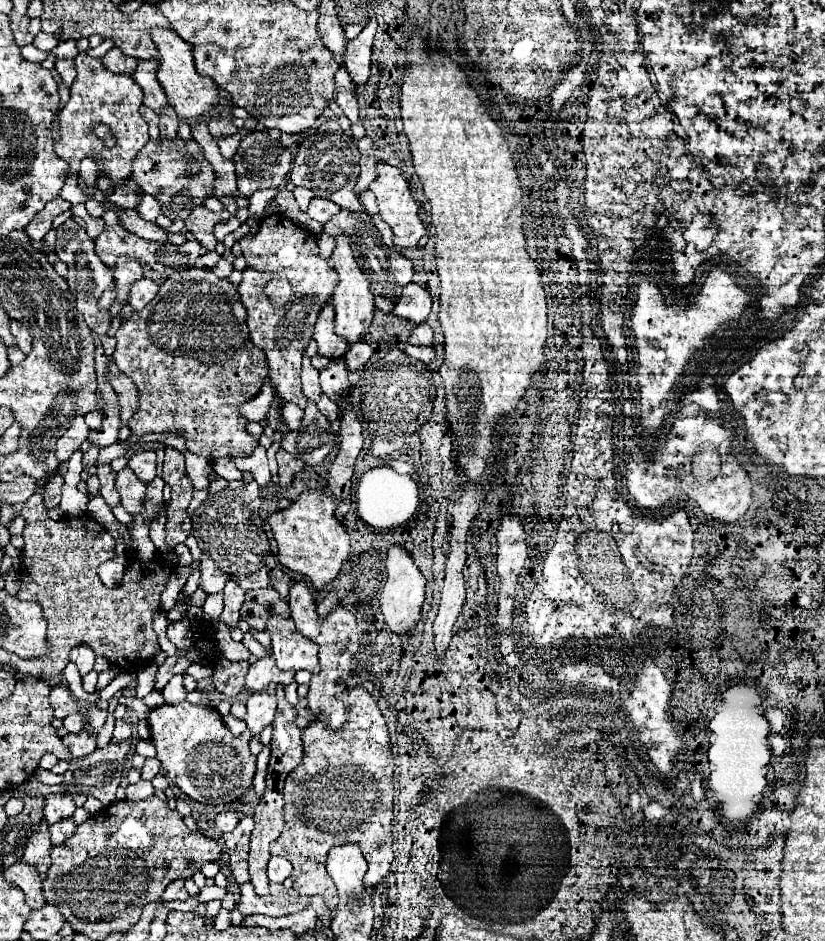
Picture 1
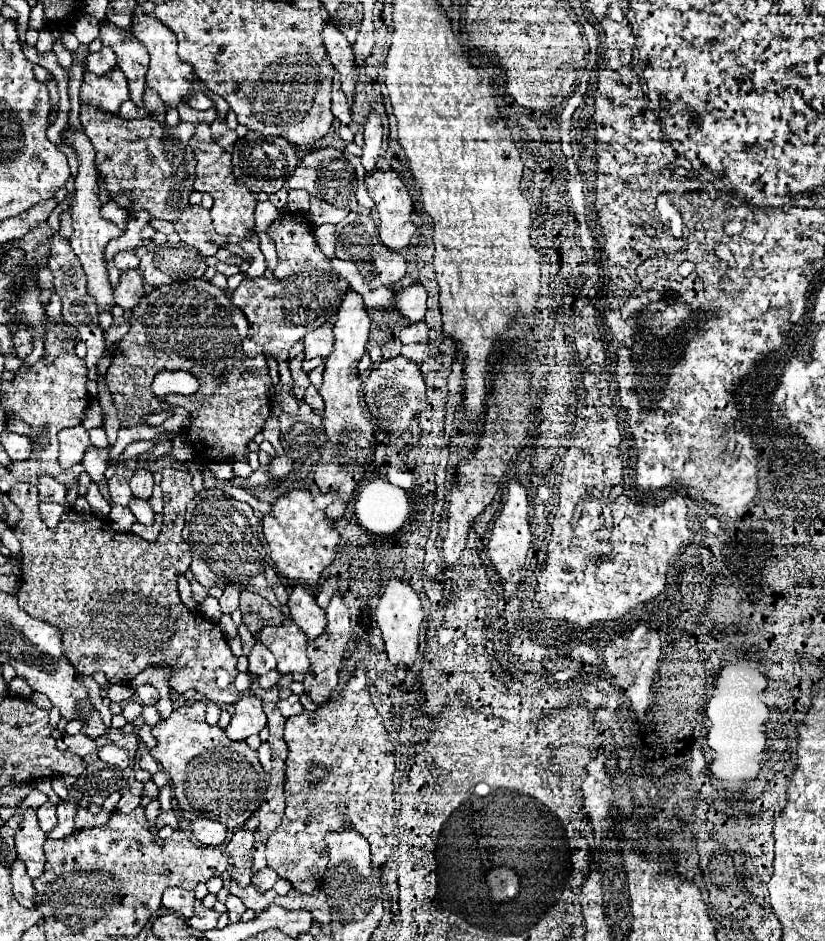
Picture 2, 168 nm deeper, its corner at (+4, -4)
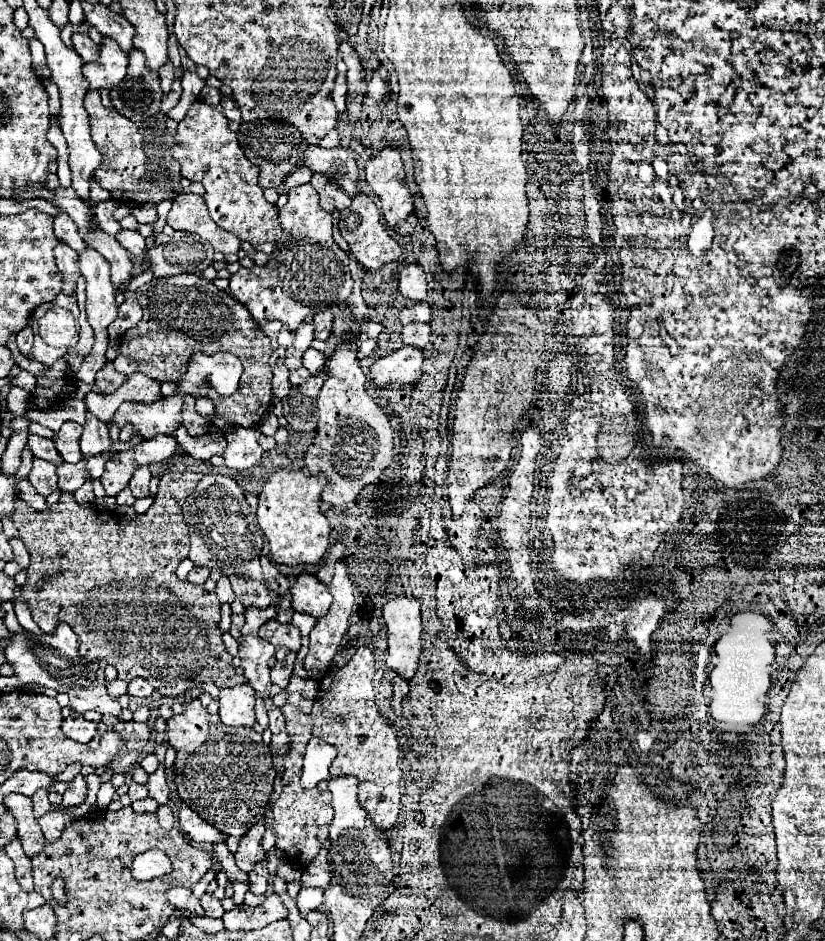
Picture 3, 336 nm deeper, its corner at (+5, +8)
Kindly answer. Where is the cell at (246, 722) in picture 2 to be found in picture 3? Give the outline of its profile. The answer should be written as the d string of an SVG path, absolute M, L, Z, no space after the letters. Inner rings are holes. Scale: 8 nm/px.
M248 684L220 688L220 720L226 726L254 726L254 690Z

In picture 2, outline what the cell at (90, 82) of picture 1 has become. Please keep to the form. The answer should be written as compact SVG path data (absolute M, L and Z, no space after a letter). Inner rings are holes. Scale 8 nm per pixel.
M115 68L105 76L91 74L85 70L81 84L81 104L101 108L103 112L117 114L119 106L129 100L129 88L125 74Z

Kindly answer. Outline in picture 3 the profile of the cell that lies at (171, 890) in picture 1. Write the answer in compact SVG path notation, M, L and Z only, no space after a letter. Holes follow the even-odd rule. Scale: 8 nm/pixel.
M182 886L170 888L170 890L166 892L166 896L168 896L168 900L170 900L178 910L182 910L184 914L204 916L204 908L200 906L200 898L196 898L190 888L182 888Z

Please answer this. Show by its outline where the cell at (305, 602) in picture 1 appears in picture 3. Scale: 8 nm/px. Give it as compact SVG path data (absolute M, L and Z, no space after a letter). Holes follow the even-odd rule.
M300 574L290 594L292 594L292 608L296 612L306 612L314 618L324 616L332 604L332 594L328 586L322 584L312 574Z

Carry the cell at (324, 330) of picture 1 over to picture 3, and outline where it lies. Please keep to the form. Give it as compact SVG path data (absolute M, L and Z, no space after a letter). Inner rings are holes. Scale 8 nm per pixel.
M330 310L314 314L314 336L318 340L328 340L330 328L332 328L332 312Z

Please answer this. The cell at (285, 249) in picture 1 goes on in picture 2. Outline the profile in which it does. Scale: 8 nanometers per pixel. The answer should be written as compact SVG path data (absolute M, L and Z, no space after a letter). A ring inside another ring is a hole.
M283 214L269 226L267 234L273 240L273 244L277 248L277 254L279 254L277 268L275 270L265 270L265 274L261 278L245 278L237 286L237 290L231 294L231 300L237 308L243 310L243 314L249 320L249 334L243 340L245 354L247 356L265 354L265 356L275 358L277 362L287 362L289 360L289 350L293 348L293 344L297 340L301 340L309 330L327 322L335 314L339 302L343 300L343 294L349 290L349 282L345 278L341 278L335 270L331 270L329 258L321 252L317 240L313 236L313 228L303 216Z

